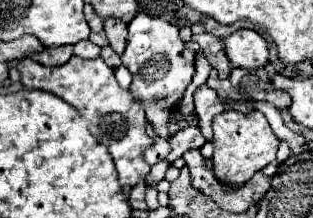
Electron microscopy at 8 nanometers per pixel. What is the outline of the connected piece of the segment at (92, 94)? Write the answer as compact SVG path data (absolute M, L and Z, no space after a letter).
M71 56L71 60L63 66L43 66L31 58L23 58L19 60L17 70L21 74L21 84L25 88L49 90L81 112L89 126L89 132L97 138L99 144L103 144L109 150L119 172L121 186L133 188L139 180L143 180L149 174L151 166L145 162L143 152L149 146L153 146L153 140L145 132L145 110L129 94L129 90L123 90L117 84L113 68L109 68L103 62L103 58L83 60L79 56Z

